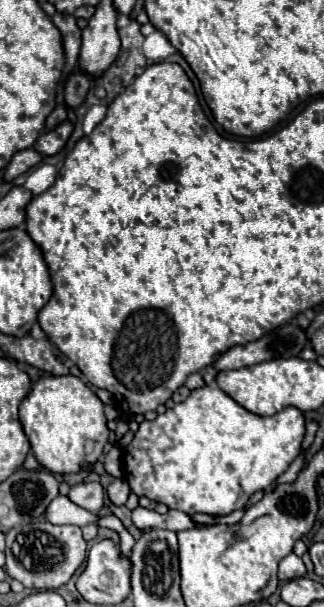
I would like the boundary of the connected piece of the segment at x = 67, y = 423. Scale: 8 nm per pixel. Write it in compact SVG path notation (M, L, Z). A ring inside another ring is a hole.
M42 376L20 404L20 422L36 460L52 474L72 474L90 468L108 442L104 404L76 376Z

